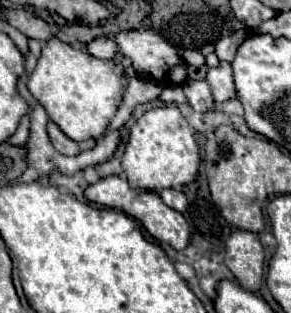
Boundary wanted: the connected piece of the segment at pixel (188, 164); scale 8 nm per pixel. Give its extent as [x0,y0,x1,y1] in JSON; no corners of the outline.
[121,105,199,191]

